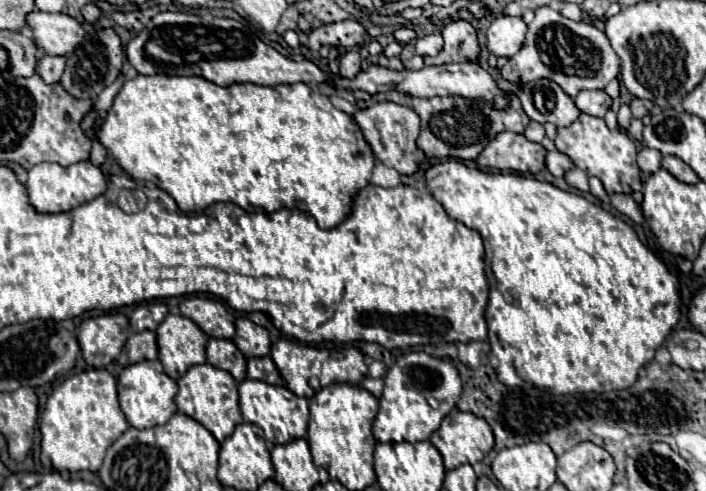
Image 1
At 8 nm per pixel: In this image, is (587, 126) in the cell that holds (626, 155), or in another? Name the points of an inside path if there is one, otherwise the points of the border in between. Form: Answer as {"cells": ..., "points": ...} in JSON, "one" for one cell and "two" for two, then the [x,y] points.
{"cells":"one","points":[[609,161]]}

